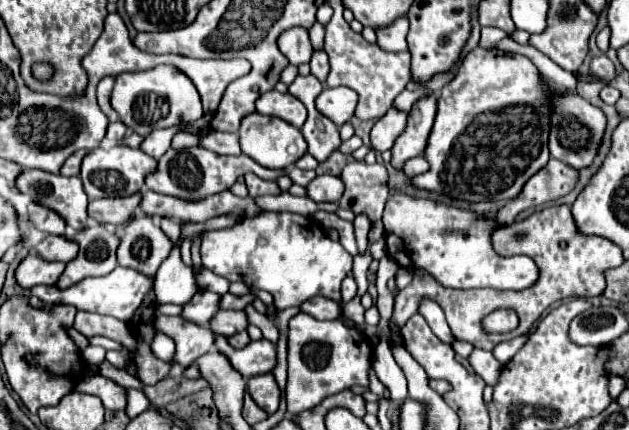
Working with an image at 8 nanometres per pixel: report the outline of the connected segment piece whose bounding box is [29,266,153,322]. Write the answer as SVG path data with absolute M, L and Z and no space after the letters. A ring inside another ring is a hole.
M117 266L111 274L99 276L99 278L83 278L83 282L77 282L75 286L69 286L67 290L59 290L59 286L33 286L29 292L37 296L43 302L49 304L71 304L77 310L85 312L97 312L97 314L111 314L113 318L119 318L123 322L129 322L135 314L135 310L141 306L143 296L147 296L153 290L153 278L147 278L145 274L137 270L129 270L125 266ZM121 310L121 312L111 312Z

